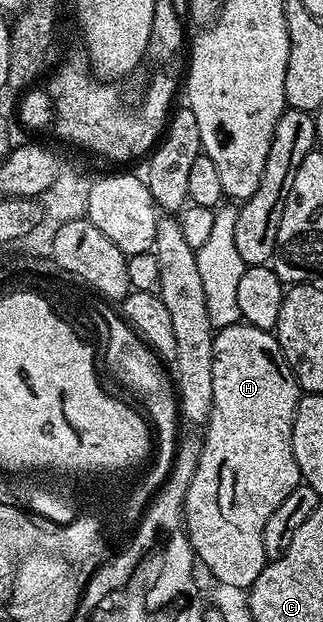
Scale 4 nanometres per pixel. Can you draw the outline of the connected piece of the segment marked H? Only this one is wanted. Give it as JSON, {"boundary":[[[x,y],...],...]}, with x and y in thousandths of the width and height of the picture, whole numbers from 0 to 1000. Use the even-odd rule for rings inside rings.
{"boundary":[[[740,518],[724,523],[700,524],[678,529],[656,542],[656,658],[644,667],[644,678],[625,695],[632,715],[622,723],[622,735],[613,736],[610,752],[594,760],[594,772],[582,785],[570,789],[570,842],[567,850],[579,857],[585,876],[594,879],[604,899],[632,907],[650,923],[678,936],[703,941],[737,942],[759,949],[777,945],[780,939],[811,923],[820,910],[817,879],[811,878],[811,859],[824,852],[824,838],[833,836],[836,826],[861,820],[873,801],[898,794],[935,777],[923,743],[910,743],[910,723],[904,722],[904,686],[916,670],[916,648],[926,646],[935,632],[929,617],[910,608],[898,588],[867,561],[867,551],[854,548],[851,539],[839,532],[814,527],[793,527],[780,521]]]}

